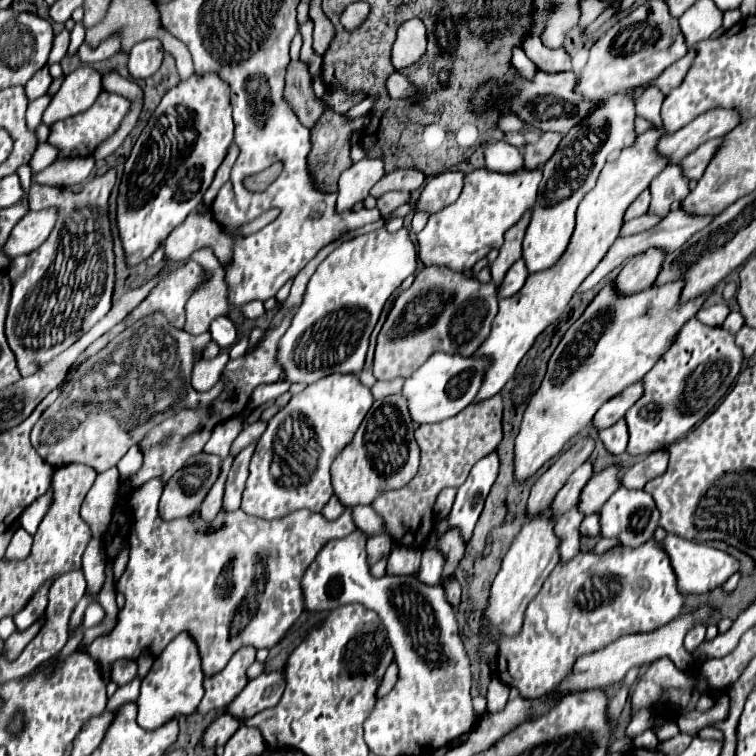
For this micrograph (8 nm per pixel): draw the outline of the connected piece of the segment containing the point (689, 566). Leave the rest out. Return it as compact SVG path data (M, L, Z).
M668 533L662 541L662 547L666 549L670 561L672 561L672 567L674 567L674 573L678 577L678 589L682 593L706 593L706 591L712 591L720 585L724 585L728 581L728 577L732 577L738 569L740 569L740 561L720 549L714 549L714 547L708 547L704 543L694 543L690 539L684 539L684 537L678 537L678 535L672 535Z

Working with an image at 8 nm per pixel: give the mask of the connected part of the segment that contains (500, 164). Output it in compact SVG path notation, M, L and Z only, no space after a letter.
M504 141L486 143L484 159L486 159L486 169L498 171L498 173L512 173L512 171L522 169L520 149L516 149L514 145L508 145Z

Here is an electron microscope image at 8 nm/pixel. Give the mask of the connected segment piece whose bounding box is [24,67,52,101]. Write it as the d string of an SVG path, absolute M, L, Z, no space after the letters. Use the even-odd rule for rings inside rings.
M48 67L40 69L40 71L26 83L26 87L24 87L28 101L34 101L34 99L46 95L46 89L48 89L50 83L52 83L52 77L50 77L50 73L48 73Z

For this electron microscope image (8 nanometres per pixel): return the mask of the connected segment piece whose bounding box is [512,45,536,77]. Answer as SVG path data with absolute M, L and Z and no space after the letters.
M514 45L512 65L514 65L514 67L518 67L526 77L532 77L532 75L534 75L534 69L536 69L536 65L534 65L526 55L524 55L524 51L522 51L522 47L520 47L520 45Z

